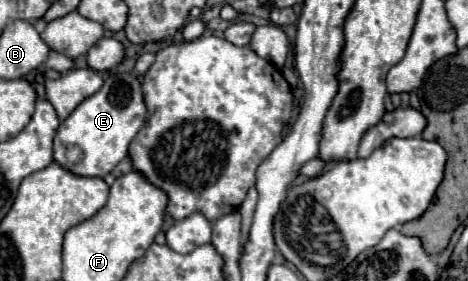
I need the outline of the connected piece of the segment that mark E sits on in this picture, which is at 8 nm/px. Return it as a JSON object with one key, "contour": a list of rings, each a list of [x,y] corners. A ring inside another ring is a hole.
{"contour":[[[128,72],[110,74],[104,86],[86,98],[58,128],[54,138],[54,162],[76,176],[104,178],[128,154],[128,144],[146,120],[140,80]]]}

